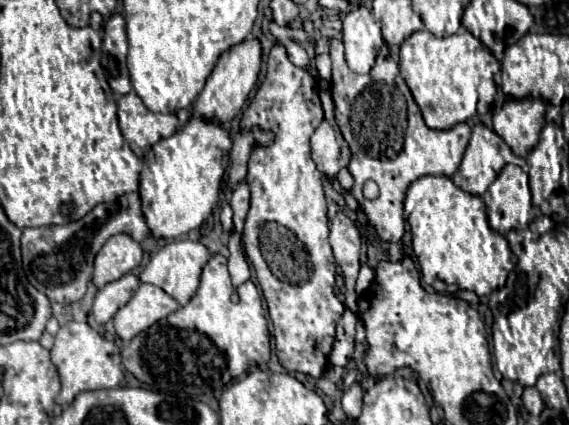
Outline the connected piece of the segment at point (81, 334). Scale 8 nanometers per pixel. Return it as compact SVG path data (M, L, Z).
M70 321L54 337L54 347L50 349L52 363L58 369L62 389L56 397L58 405L70 405L74 397L82 391L94 391L94 389L112 389L118 387L124 373L120 369L120 351L116 343L104 339L98 335L88 323Z

